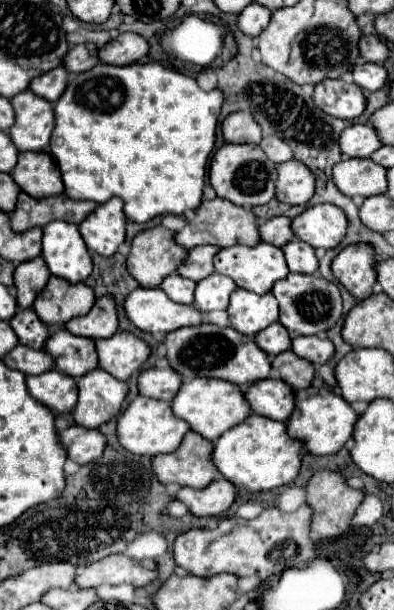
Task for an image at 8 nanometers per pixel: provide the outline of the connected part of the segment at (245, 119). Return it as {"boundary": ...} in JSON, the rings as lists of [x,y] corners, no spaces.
{"boundary":[[[249,111],[229,113],[221,125],[223,137],[227,143],[259,143],[261,129],[255,125],[255,119]]]}

